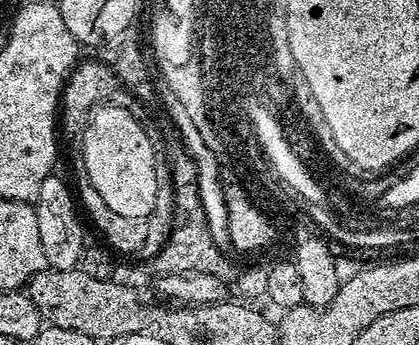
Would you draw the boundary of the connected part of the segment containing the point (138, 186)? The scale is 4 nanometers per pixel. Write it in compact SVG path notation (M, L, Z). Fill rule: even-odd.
M103 105L91 113L90 122L80 139L81 146L81 165L86 167L88 180L92 180L92 186L100 192L104 204L108 204L112 212L118 212L122 216L147 219L153 212L153 205L156 204L160 186L158 186L158 166L154 163L156 146L144 132L141 121L129 114L122 106Z

